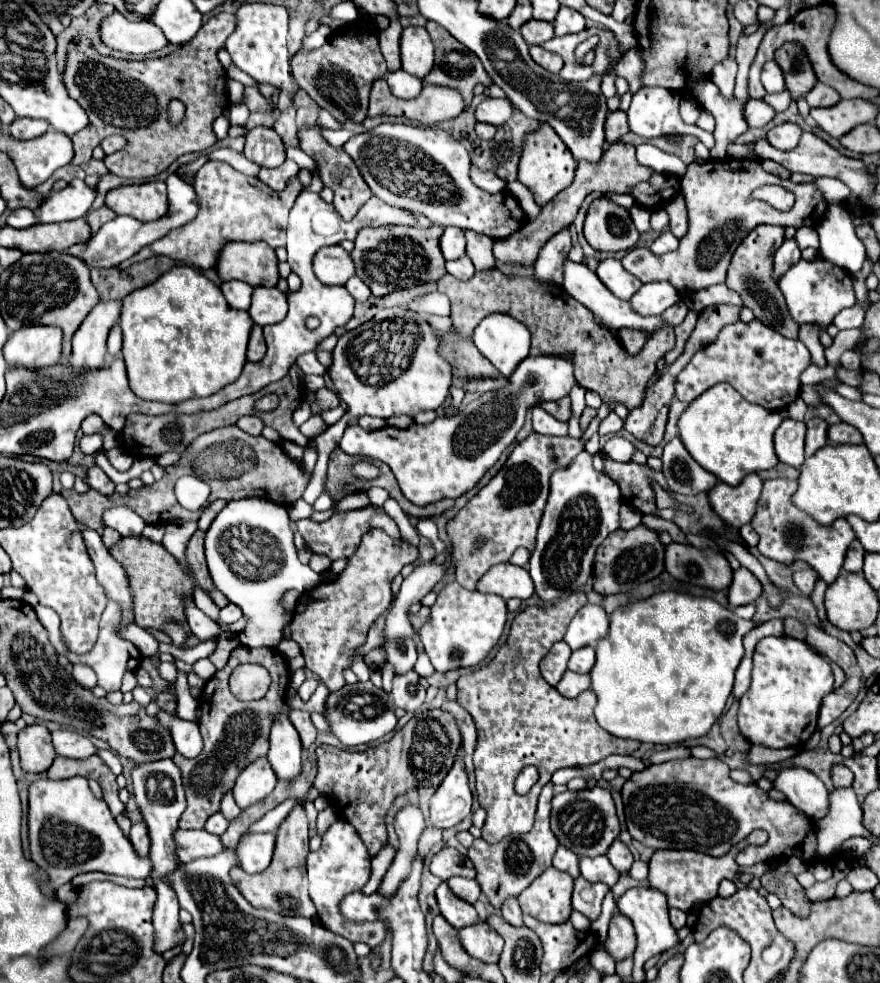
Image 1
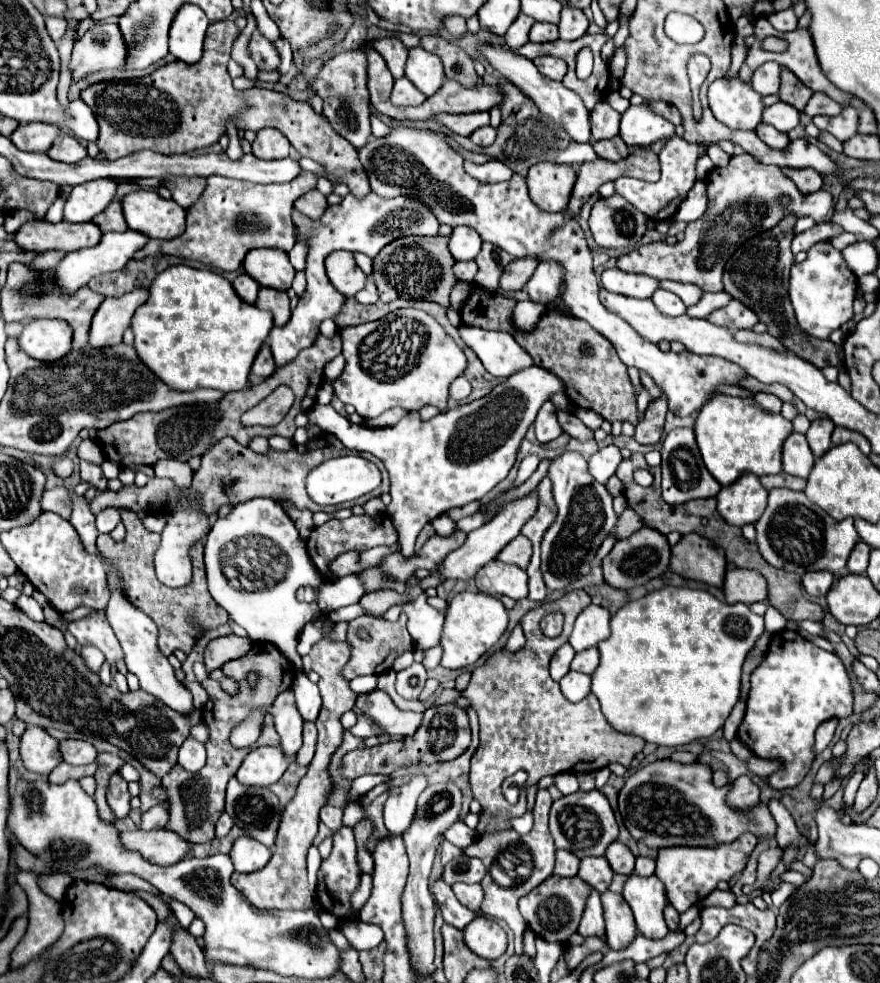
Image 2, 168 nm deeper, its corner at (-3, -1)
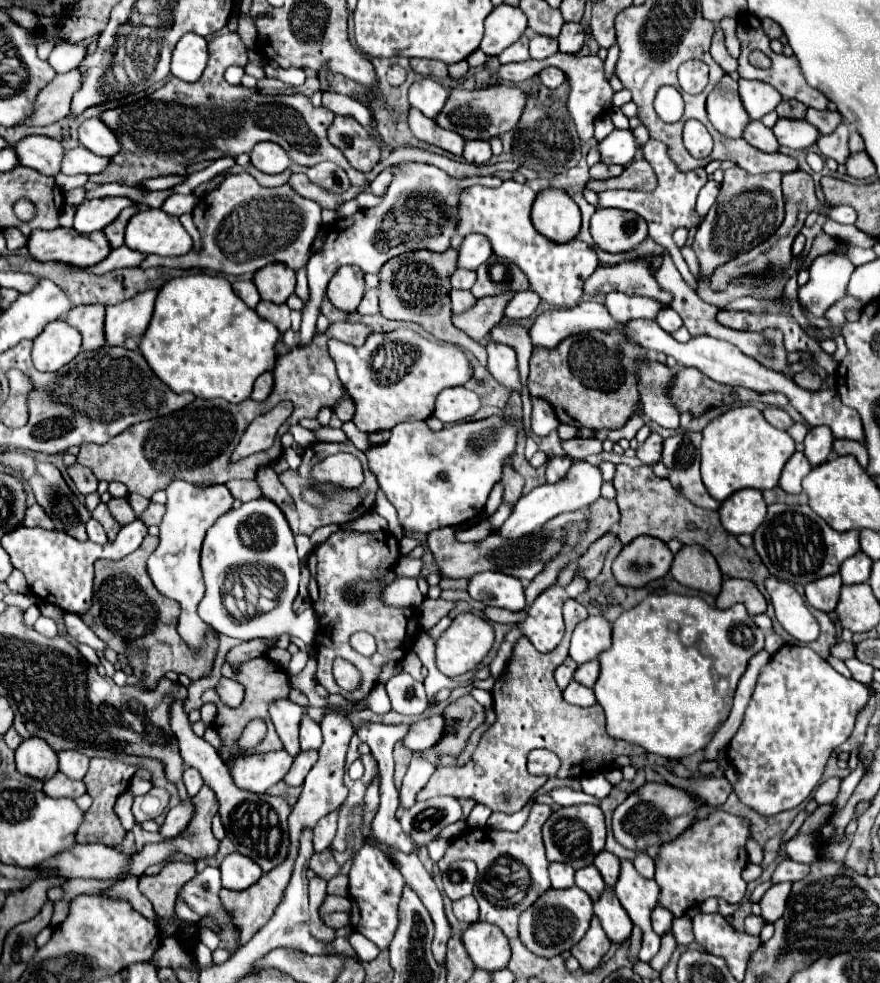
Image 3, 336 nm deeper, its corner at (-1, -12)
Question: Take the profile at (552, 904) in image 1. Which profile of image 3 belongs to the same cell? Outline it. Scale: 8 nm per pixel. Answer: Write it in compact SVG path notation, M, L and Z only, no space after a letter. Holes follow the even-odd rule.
M578 886L566 890L550 888L520 916L520 940L530 952L544 958L552 958L578 944L580 938L586 934L590 920L592 900L586 892L582 892Z

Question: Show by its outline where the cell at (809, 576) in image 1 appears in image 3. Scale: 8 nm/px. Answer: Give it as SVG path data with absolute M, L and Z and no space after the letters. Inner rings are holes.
M840 574L810 582L806 584L806 600L822 612L834 612L840 598L840 586L842 586Z

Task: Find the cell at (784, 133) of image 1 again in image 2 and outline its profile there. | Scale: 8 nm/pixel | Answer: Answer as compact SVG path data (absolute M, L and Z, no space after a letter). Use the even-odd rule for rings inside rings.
M760 123L760 125L756 127L756 133L758 133L758 137L760 137L768 147L772 147L772 149L784 149L784 147L788 147L788 143L790 143L790 137L788 137L788 135L780 133L778 129L774 129L774 127L766 125L766 123Z

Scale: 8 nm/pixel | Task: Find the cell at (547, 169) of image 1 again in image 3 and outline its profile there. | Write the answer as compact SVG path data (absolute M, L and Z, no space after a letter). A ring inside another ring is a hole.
M546 188L534 200L532 224L548 240L570 242L580 230L580 210L564 190Z

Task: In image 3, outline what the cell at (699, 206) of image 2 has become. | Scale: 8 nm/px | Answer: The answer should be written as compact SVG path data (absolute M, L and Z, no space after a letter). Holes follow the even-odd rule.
M708 180L706 186L700 190L698 194L698 202L696 202L696 212L704 218L706 212L710 210L710 206L716 202L716 196L720 192L720 184L714 182L714 180Z

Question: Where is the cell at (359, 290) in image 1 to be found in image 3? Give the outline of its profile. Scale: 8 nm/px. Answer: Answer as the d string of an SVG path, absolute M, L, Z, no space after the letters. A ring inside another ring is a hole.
M366 290L360 306L358 306L358 312L360 314L378 314L380 308L378 308L378 290Z

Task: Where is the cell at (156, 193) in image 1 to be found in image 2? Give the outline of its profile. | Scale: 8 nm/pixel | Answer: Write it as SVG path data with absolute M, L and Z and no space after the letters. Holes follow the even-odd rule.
M138 189L122 197L120 201L124 209L124 217L130 229L142 231L152 239L172 239L184 233L184 209L174 199L160 197L154 189Z

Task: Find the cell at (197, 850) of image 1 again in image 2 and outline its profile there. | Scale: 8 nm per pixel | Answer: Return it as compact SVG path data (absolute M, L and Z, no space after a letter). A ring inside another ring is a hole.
M166 827L148 833L136 829L130 833L120 833L120 837L124 847L142 853L144 859L148 857L148 861L156 865L174 865L194 847L190 841L184 841L184 837Z

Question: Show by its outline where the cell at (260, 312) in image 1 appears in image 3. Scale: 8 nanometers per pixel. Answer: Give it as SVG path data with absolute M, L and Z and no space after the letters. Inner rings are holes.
M260 300L260 304L256 306L256 312L274 322L276 328L284 334L288 328L290 328L290 308L286 304L272 304L272 302L266 302L266 300Z

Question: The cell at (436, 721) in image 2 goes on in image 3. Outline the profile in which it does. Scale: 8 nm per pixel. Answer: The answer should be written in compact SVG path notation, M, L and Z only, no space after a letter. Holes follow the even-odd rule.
M470 694L450 702L446 706L446 732L434 746L440 754L458 754L464 750L468 736L484 722L484 706L480 706Z

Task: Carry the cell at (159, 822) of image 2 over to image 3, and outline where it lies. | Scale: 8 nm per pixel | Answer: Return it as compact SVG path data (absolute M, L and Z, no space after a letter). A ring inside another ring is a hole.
M190 800L178 804L176 808L168 810L166 820L164 820L164 824L160 826L160 834L162 834L164 838L174 838L174 836L178 836L180 832L186 830L186 826L188 826L190 820L192 820L192 816L194 816L194 804L192 804Z

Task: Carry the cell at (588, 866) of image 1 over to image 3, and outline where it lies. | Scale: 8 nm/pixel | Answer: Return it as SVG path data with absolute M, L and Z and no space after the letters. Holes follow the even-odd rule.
M586 866L582 870L576 872L576 886L582 888L592 900L598 900L600 894L604 892L606 884L600 876L600 872L596 870L596 866Z

